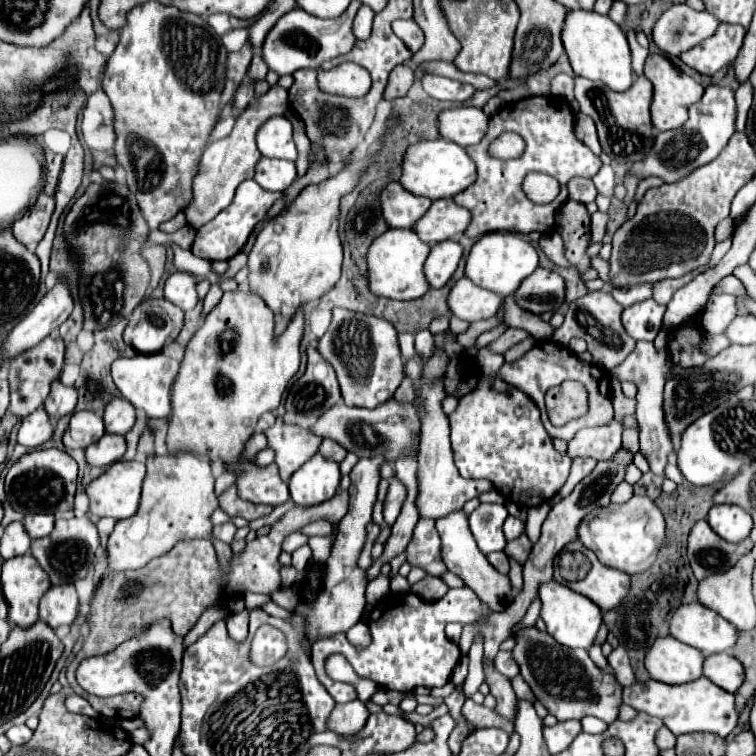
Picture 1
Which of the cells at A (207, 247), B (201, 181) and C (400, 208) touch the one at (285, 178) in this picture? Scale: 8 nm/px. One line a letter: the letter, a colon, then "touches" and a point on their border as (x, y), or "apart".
A: touches (265, 188)
B: touches (255, 167)
C: apart

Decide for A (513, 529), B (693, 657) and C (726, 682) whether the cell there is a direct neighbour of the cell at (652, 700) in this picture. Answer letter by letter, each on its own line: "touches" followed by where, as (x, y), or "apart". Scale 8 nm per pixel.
A: apart
B: touches (675, 684)
C: touches (718, 685)

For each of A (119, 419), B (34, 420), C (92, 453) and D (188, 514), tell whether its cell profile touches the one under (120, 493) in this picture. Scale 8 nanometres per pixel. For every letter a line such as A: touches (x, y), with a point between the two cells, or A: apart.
A: apart
B: apart
C: touches (112, 464)
D: touches (140, 495)

